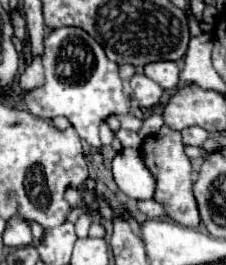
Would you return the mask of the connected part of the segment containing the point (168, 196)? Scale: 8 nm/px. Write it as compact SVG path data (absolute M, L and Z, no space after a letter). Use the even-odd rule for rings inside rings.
M163 125L159 129L159 133L147 137L141 145L141 157L147 165L147 169L151 171L157 187L155 187L155 201L159 205L163 205L165 213L185 225L185 227L199 227L199 211L197 211L197 201L193 197L193 179L191 179L191 161L183 151L183 141L181 141L181 133Z

